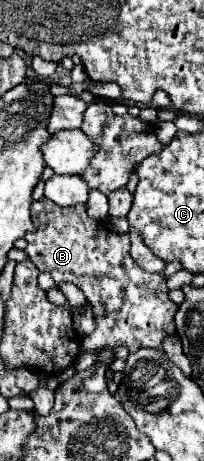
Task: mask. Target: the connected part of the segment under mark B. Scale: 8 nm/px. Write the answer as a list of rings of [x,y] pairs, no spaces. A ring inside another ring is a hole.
[[[42,198],[38,202],[32,202],[30,206],[32,222],[36,222],[36,230],[28,232],[24,238],[28,242],[26,254],[34,262],[34,266],[40,272],[48,272],[56,284],[60,282],[72,282],[76,284],[86,300],[92,306],[96,330],[94,334],[86,336],[82,340],[84,350],[100,350],[100,348],[116,348],[116,346],[128,346],[130,352],[136,352],[142,346],[158,348],[162,340],[168,334],[174,334],[174,314],[178,306],[168,298],[168,286],[166,278],[160,274],[152,274],[136,266],[136,262],[130,256],[130,236],[128,234],[114,234],[108,232],[102,222],[96,222],[88,218],[86,206],[72,206],[72,208],[60,208],[48,198]]]

